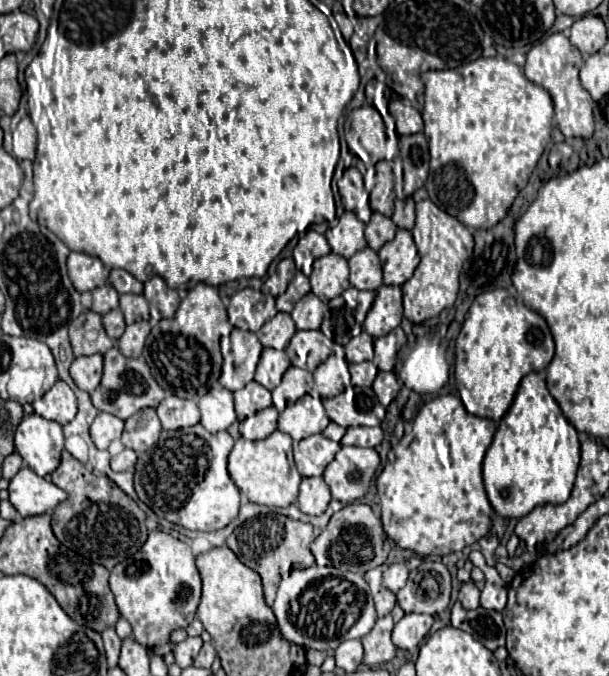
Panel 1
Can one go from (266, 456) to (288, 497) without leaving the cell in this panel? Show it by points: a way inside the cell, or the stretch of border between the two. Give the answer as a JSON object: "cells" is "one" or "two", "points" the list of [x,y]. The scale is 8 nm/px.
{"cells":"one","points":[[262,486]]}

